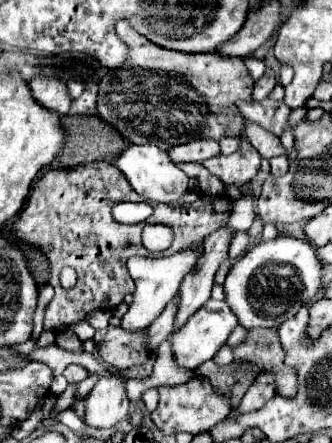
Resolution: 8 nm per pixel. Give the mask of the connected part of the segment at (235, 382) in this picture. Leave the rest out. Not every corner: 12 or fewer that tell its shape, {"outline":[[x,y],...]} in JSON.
{"outline":[[204,362],[194,374],[234,396],[232,408],[260,374],[252,362]]}

